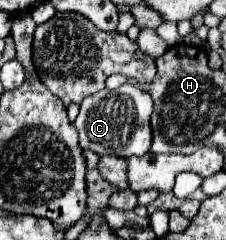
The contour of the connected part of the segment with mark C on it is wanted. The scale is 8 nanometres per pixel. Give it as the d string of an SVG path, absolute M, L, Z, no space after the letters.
M129 83L113 91L103 89L95 95L89 95L81 101L79 115L73 123L79 133L79 145L95 151L97 155L117 155L123 159L131 155L141 157L151 149L151 109L151 95Z

